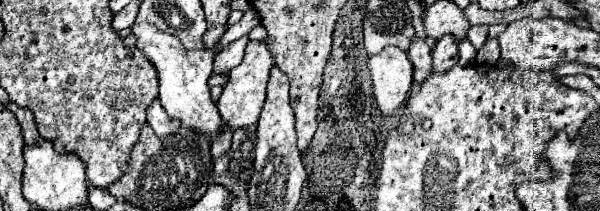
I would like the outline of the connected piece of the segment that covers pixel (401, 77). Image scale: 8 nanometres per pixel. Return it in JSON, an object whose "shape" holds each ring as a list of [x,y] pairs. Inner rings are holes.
{"shape":[[[388,46],[384,52],[370,56],[366,66],[370,70],[376,104],[384,116],[390,116],[408,98],[414,72],[412,62],[404,50]]]}

